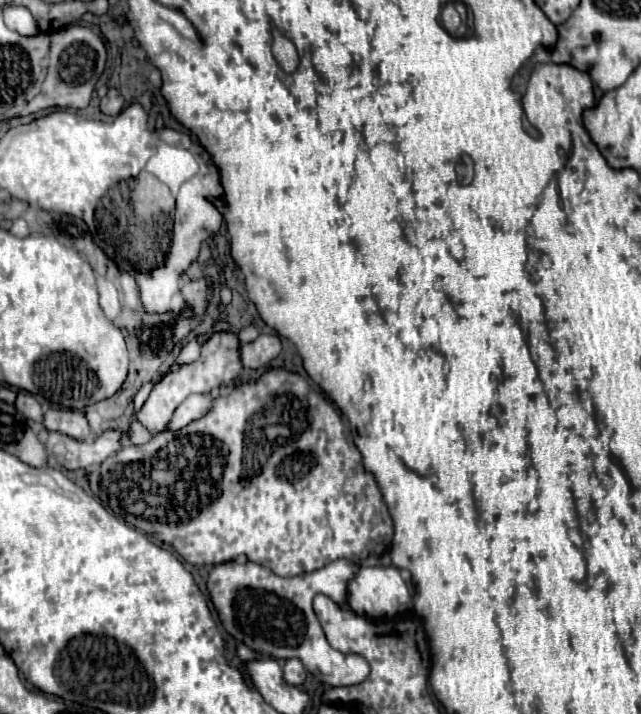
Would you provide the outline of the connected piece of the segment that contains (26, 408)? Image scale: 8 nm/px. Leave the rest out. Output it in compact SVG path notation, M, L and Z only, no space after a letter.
M18 391L16 407L18 407L18 411L22 411L22 415L26 415L28 419L34 419L36 423L42 423L42 407L40 407L40 403L38 403L28 391Z

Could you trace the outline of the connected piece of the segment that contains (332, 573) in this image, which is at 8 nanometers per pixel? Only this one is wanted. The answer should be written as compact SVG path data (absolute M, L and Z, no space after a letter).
M338 559L312 573L278 577L270 569L252 561L246 561L244 565L228 561L210 571L208 589L218 615L232 637L272 659L298 657L306 669L328 687L350 687L368 679L370 665L362 655L338 653L330 647L320 621L312 611L312 599L316 593L322 593L344 607L348 599L348 583L354 579L356 571L358 565L352 559Z

